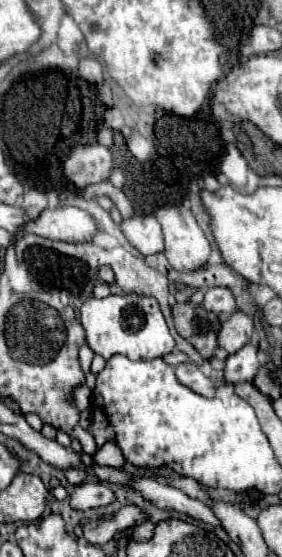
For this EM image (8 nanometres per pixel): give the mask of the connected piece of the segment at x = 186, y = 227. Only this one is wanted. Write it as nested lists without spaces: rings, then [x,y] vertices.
[[[162,205],[156,209],[154,217],[160,221],[162,225],[162,233],[164,233],[164,255],[168,257],[170,265],[176,271],[194,271],[198,267],[204,267],[208,263],[210,257],[210,243],[204,237],[204,231],[200,229],[192,209],[186,209],[182,205]]]

